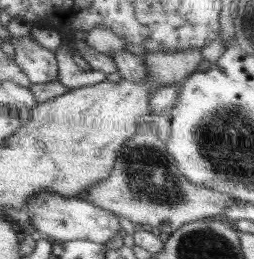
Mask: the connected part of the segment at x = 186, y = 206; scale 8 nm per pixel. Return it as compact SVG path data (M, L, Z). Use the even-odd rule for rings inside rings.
M153 124L142 126L134 137L126 140L118 149L111 174L86 189L81 196L118 217L126 217L134 224L142 224L151 231L171 234L179 227L204 218L221 218L225 207L238 199L192 185L177 168L174 158L167 152L155 133Z

